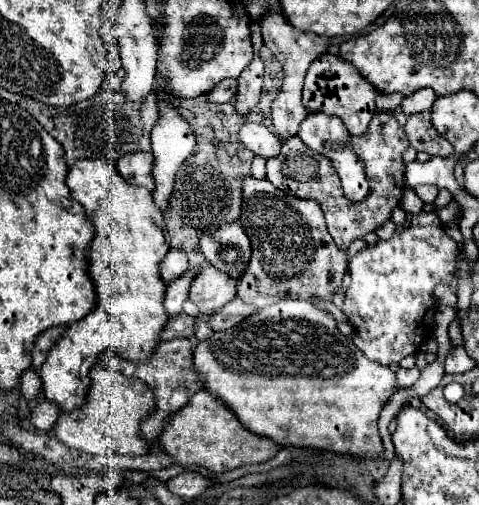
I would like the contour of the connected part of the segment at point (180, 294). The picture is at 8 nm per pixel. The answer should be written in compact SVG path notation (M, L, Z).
M194 270L182 274L174 284L168 284L166 286L166 294L164 294L164 308L168 312L168 316L176 316L182 312L182 304L184 300L188 298L188 288L190 288L190 282L194 278Z

